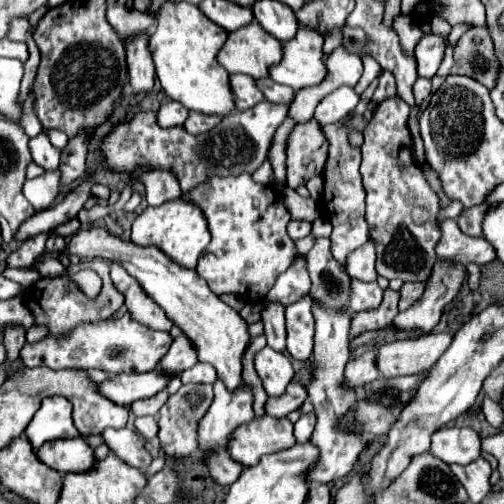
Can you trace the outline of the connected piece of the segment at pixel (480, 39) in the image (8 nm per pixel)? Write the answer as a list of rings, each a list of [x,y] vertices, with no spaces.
[[[471,28],[467,34],[463,34],[455,46],[453,58],[455,58],[455,64],[451,68],[451,74],[471,76],[473,80],[481,82],[485,88],[489,88],[489,90],[495,88],[495,80],[499,78],[499,60],[495,60],[493,40],[491,40],[487,28]]]

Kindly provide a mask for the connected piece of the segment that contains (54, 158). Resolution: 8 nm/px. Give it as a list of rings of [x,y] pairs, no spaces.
[[[45,134],[35,136],[35,138],[29,142],[29,148],[31,148],[33,162],[35,162],[37,166],[41,166],[45,172],[57,170],[57,166],[59,166],[59,150],[51,146],[51,142],[47,140]]]

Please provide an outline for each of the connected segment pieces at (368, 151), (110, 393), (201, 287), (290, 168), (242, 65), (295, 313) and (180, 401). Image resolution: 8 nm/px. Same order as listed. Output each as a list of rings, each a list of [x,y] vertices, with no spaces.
[[[393,96],[385,98],[369,124],[363,130],[365,142],[361,146],[361,176],[367,190],[369,236],[375,240],[377,274],[403,282],[425,282],[435,262],[435,244],[441,230],[435,222],[439,212],[439,198],[423,178],[423,170],[413,162],[413,142],[407,128],[409,106]]]
[[[155,368],[145,374],[119,374],[99,386],[101,394],[121,406],[131,406],[135,400],[151,398],[167,388],[169,380],[175,378],[161,368]]]
[[[89,228],[79,230],[71,236],[69,244],[63,252],[43,252],[41,258],[59,258],[63,256],[81,256],[81,258],[103,258],[109,262],[117,262],[125,266],[131,276],[139,280],[143,290],[167,312],[167,316],[193,340],[197,348],[199,362],[211,364],[217,370],[219,380],[223,380],[225,388],[235,390],[243,386],[243,354],[251,342],[249,324],[239,316],[237,310],[227,306],[211,288],[205,284],[205,280],[199,280],[195,270],[187,270],[171,262],[163,252],[159,252],[155,246],[151,248],[139,248],[133,242],[123,242],[111,234],[107,234],[101,228]]]
[[[311,118],[307,124],[297,124],[287,140],[287,186],[299,188],[305,186],[309,178],[319,176],[323,172],[323,164],[327,160],[327,136],[323,136],[323,126]]]
[[[255,22],[247,24],[247,28],[229,32],[227,44],[223,44],[219,52],[219,64],[223,64],[223,68],[229,74],[247,74],[251,78],[267,78],[269,76],[267,68],[279,60],[281,60],[281,42],[275,40],[271,34],[263,32],[263,28],[259,28],[259,24]]]
[[[309,296],[299,298],[297,302],[287,306],[287,352],[295,360],[307,360],[313,352],[313,334],[315,334],[315,318],[313,318],[313,300]]]
[[[185,384],[177,394],[169,396],[169,400],[159,410],[159,442],[161,450],[167,458],[183,460],[197,452],[197,422],[205,416],[207,408],[213,402],[213,386],[205,384]]]

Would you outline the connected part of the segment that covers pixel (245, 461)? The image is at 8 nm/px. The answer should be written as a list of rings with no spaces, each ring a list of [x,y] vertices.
[[[255,418],[249,424],[243,424],[235,430],[235,436],[229,444],[229,454],[243,466],[255,466],[261,456],[275,454],[295,446],[293,422],[287,418]]]

